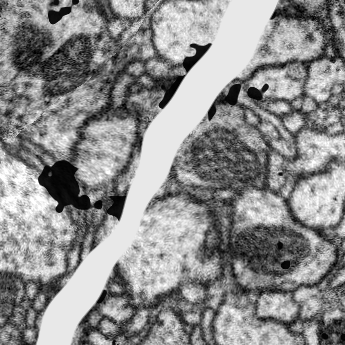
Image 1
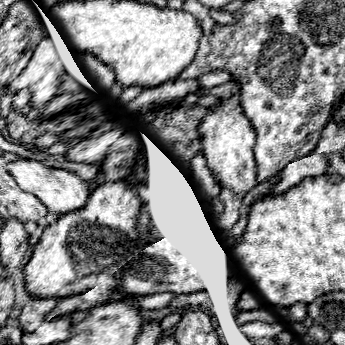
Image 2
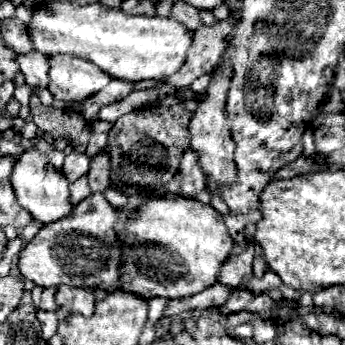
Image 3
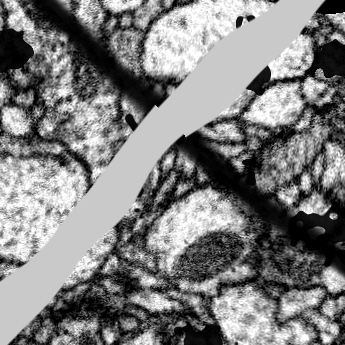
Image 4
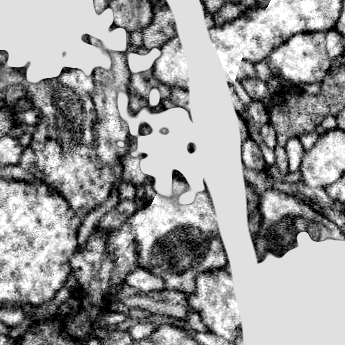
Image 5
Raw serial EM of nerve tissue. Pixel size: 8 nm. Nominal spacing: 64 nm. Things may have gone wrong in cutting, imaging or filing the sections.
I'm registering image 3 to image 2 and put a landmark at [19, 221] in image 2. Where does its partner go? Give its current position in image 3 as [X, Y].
[3, 233]

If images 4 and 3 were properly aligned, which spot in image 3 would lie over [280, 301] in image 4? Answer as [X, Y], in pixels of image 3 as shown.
[90, 298]

